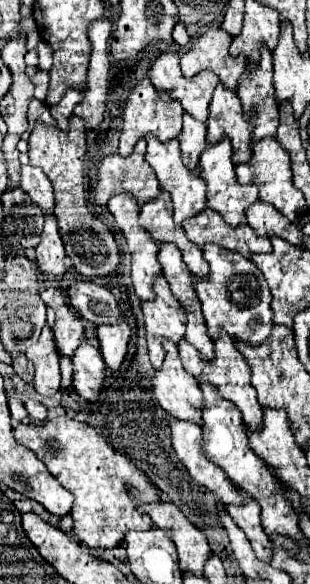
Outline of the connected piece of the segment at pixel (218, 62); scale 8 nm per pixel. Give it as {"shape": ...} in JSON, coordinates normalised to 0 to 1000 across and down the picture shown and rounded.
{"shape":[[[713,45],[674,48],[616,72],[616,82],[584,96],[584,120],[597,134],[642,127],[648,120],[681,120],[706,137],[758,154],[765,134],[790,123],[790,99],[739,92],[745,62],[726,58]]]}

